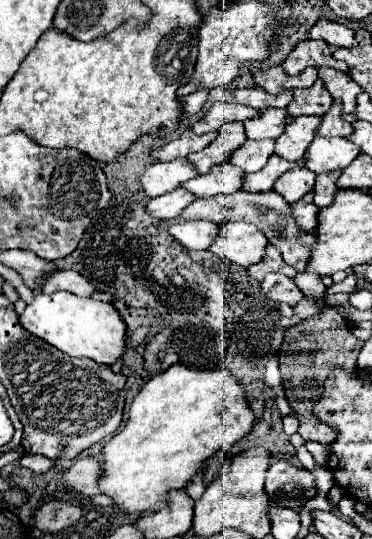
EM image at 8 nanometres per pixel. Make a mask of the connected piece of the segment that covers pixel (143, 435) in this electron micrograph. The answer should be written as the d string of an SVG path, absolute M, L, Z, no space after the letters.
M180 363L172 365L172 369L158 373L140 389L130 405L128 421L102 449L104 475L100 477L100 489L104 495L112 497L124 513L158 511L164 507L170 491L184 489L212 455L228 453L236 441L252 431L256 419L248 405L244 385L226 368L201 370Z

